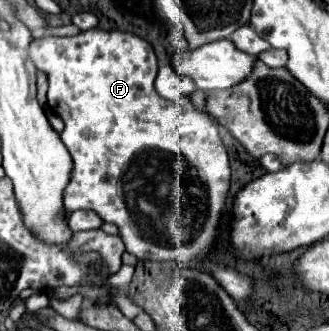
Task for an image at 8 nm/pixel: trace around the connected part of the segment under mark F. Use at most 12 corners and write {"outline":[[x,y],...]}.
{"outline":[[131,32],[35,36],[67,214],[139,260],[213,250],[217,124]]}

